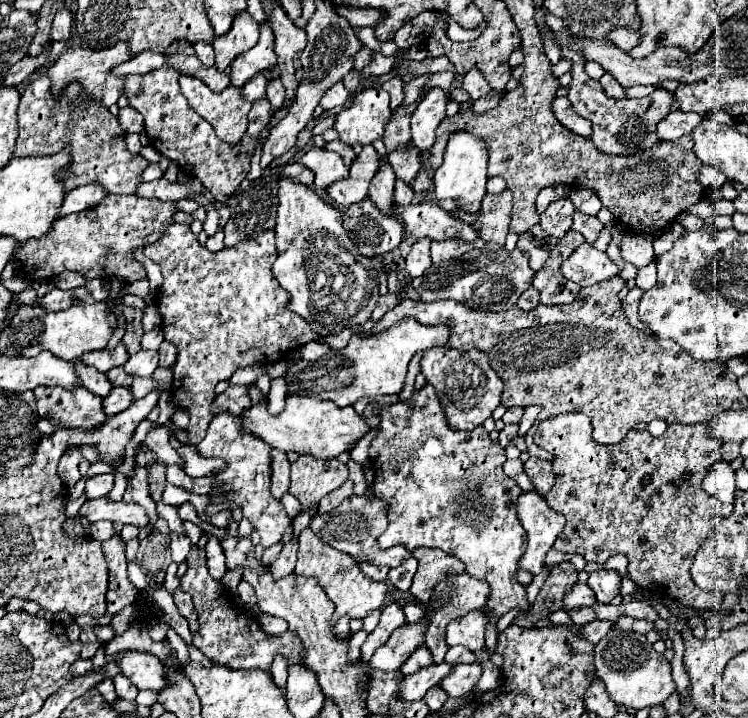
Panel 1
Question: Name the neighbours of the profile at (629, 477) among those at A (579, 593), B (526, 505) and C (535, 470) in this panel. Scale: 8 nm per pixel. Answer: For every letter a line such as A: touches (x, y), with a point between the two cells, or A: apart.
A: apart
B: touches (558, 512)
C: touches (554, 479)

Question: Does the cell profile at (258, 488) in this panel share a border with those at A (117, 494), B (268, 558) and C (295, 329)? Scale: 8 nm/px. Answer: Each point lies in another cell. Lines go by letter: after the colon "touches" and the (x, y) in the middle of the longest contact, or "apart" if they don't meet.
A: apart
B: touches (273, 544)
C: touches (206, 431)

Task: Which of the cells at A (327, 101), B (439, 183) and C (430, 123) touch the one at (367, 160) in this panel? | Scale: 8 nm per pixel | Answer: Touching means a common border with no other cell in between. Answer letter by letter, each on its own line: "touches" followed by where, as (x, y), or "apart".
A: apart
B: apart
C: apart

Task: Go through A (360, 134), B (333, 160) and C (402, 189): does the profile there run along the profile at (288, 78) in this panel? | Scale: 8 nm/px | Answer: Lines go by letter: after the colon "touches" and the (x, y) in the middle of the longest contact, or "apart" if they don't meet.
A: apart
B: apart
C: apart

